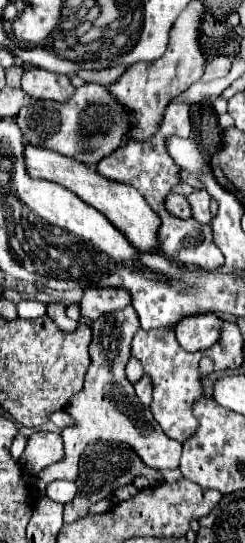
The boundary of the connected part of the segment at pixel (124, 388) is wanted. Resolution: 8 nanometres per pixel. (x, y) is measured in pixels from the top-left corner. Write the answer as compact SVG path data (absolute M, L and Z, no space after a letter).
M125 306L121 310L109 312L101 316L97 322L91 324L93 328L93 342L89 346L91 352L91 366L85 374L85 386L79 394L71 398L69 408L65 408L71 418L75 420L73 428L65 428L61 438L65 446L65 456L41 470L39 474L33 476L33 500L43 498L47 484L53 480L77 480L77 466L79 466L79 456L83 448L89 442L95 440L107 440L107 442L125 442L137 450L139 458L157 470L173 470L179 466L181 458L181 444L173 442L159 426L153 422L153 416L149 414L149 408L143 408L141 402L137 402L135 390L129 384L125 376L125 364L129 360L131 352L131 340L135 332L141 328L137 312L133 306Z

